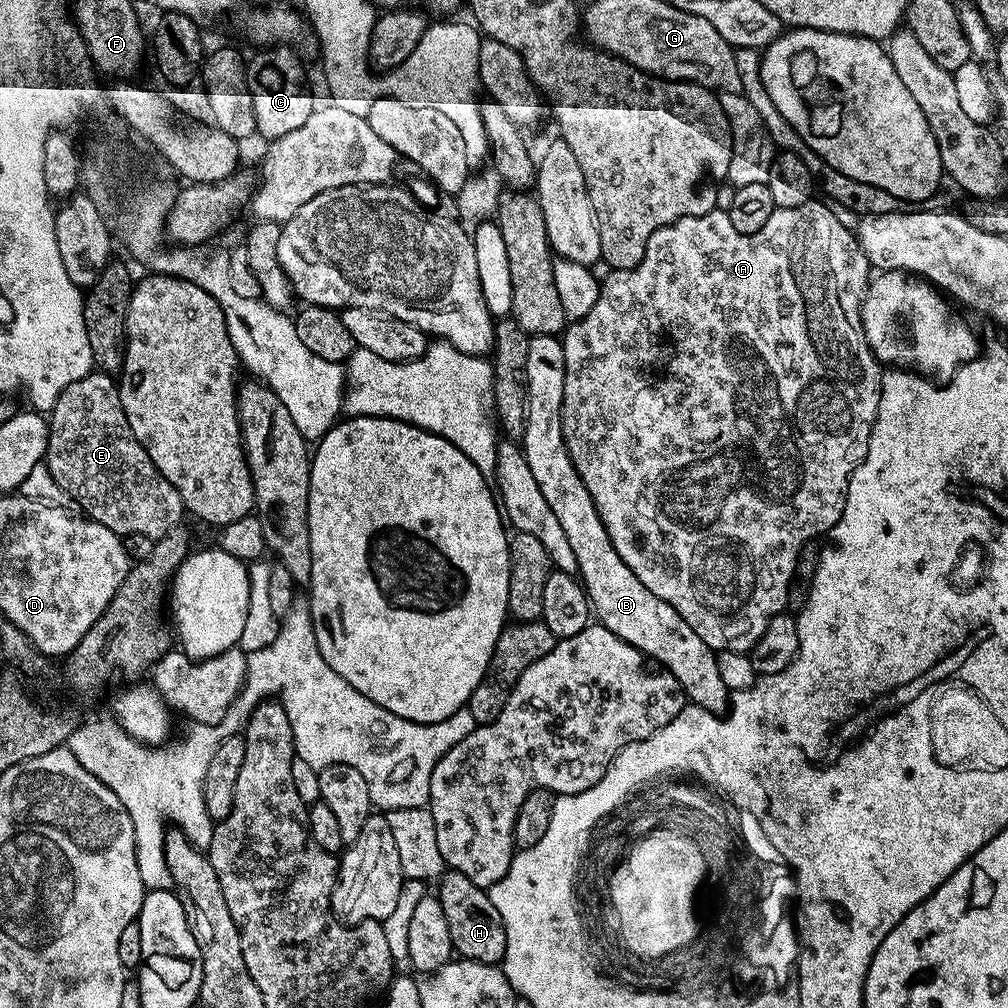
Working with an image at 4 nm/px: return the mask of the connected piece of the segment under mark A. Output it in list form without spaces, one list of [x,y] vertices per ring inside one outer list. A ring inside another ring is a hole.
[[[813,198],[807,200],[802,206],[790,206],[789,208],[775,208],[770,214],[766,226],[754,234],[738,234],[734,226],[730,226],[730,218],[727,211],[713,210],[701,216],[683,216],[680,220],[675,220],[673,224],[662,226],[650,234],[650,242],[646,242],[646,254],[642,262],[633,268],[618,268],[607,273],[603,277],[600,286],[600,297],[598,302],[594,302],[594,310],[586,314],[586,318],[571,321],[562,333],[562,343],[564,345],[564,393],[562,394],[562,434],[566,442],[566,450],[586,486],[590,490],[590,498],[606,526],[606,534],[610,534],[610,542],[614,550],[618,550],[618,558],[634,570],[638,582],[650,590],[662,602],[674,606],[678,614],[706,642],[706,646],[713,652],[743,652],[751,653],[752,647],[762,638],[766,626],[781,615],[787,606],[787,588],[791,585],[792,575],[795,574],[796,559],[800,552],[805,551],[806,546],[815,536],[823,537],[831,532],[832,527],[842,518],[844,509],[844,499],[848,493],[848,480],[852,477],[852,471],[864,460],[864,455],[870,442],[872,427],[878,414],[878,402],[880,401],[880,378],[882,375],[882,365],[876,359],[876,355],[870,350],[870,346],[864,337],[864,330],[860,327],[860,307],[864,301],[864,292],[870,283],[870,265],[866,254],[856,241],[856,233],[853,229],[842,226],[834,214],[830,214],[827,203],[822,199]]]

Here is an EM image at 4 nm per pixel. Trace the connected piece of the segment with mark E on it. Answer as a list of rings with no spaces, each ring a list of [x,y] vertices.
[[[93,370],[78,378],[78,382],[70,382],[70,386],[62,390],[47,421],[49,444],[46,446],[43,463],[48,465],[50,478],[58,482],[69,501],[73,505],[76,503],[75,507],[87,519],[114,530],[121,538],[149,536],[152,542],[159,540],[183,521],[180,519],[186,516],[186,509],[182,498],[178,490],[174,490],[174,486],[162,478],[154,462],[150,462],[150,454],[146,454],[138,438],[134,438],[130,422],[126,422],[126,414],[122,410],[117,381],[109,373]]]

